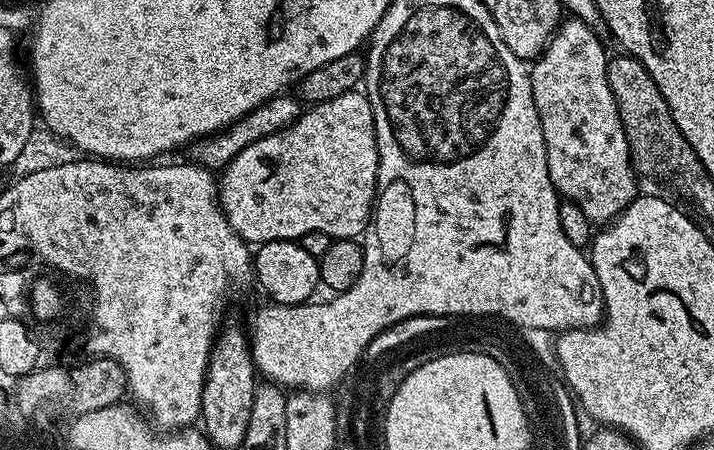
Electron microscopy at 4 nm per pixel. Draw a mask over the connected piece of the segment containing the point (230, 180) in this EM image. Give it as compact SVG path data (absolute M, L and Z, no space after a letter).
M363 91L347 92L339 98L330 98L321 104L313 104L307 110L301 111L300 117L289 128L270 134L242 150L233 158L228 167L223 169L218 180L218 195L220 208L226 214L233 230L248 241L252 236L269 236L272 240L299 241L302 234L310 234L310 230L322 230L322 234L330 234L333 240L350 240L363 237L374 211L376 203L376 179L378 178L378 142L374 128L372 104Z

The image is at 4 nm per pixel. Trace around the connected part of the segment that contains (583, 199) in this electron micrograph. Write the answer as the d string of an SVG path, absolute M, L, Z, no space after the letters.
M575 18L565 19L530 68L534 106L538 110L542 138L546 142L548 177L552 179L557 193L567 203L576 204L578 210L582 210L596 226L604 226L615 220L620 211L638 195L638 169L632 159L622 118L608 81L610 52L604 49L600 39L593 28L586 26L586 22Z

